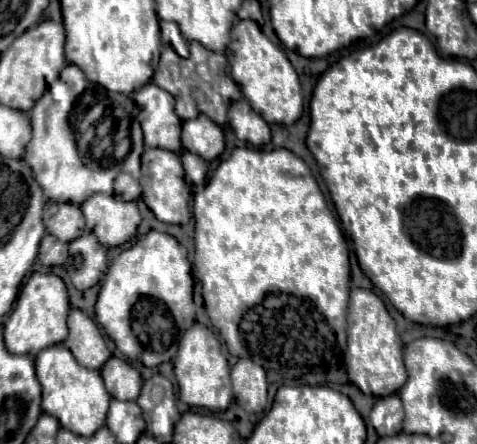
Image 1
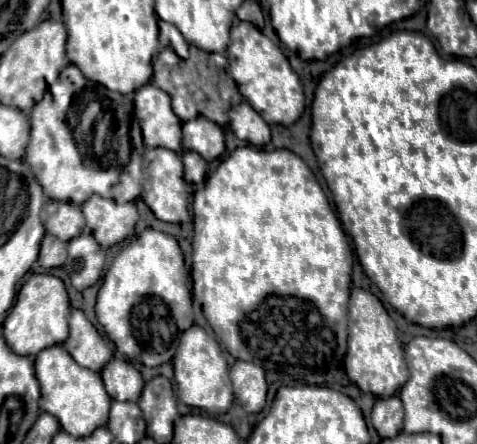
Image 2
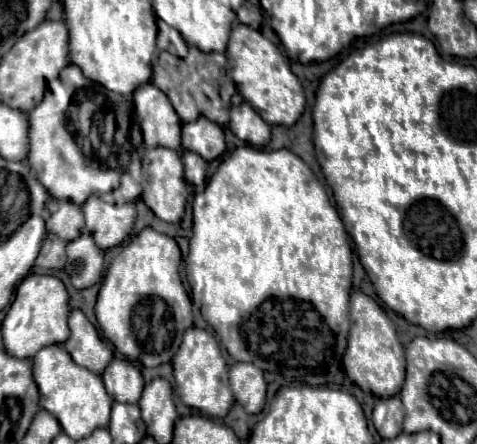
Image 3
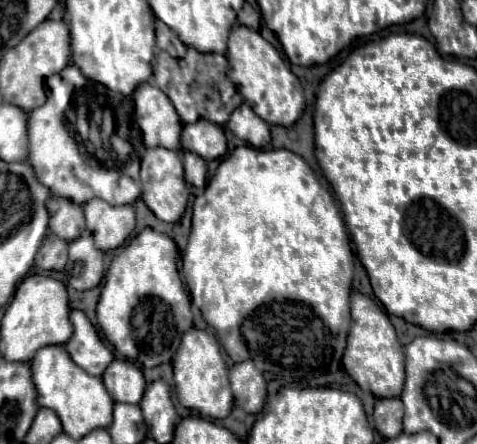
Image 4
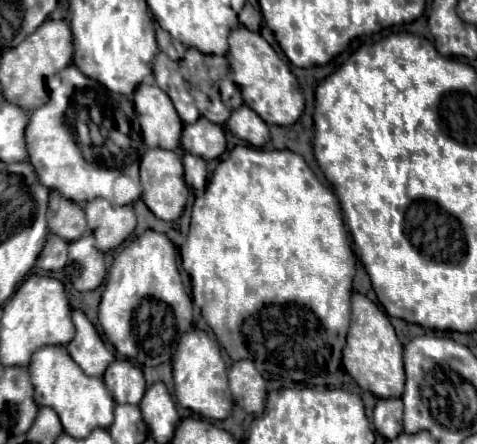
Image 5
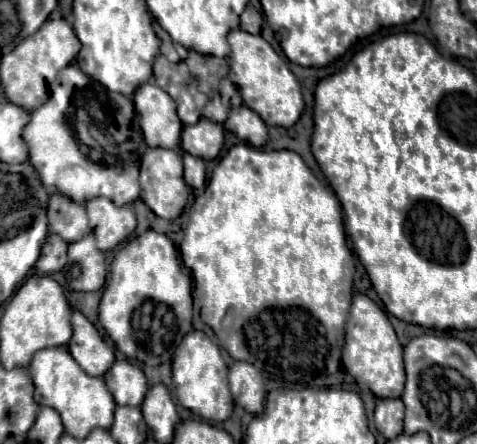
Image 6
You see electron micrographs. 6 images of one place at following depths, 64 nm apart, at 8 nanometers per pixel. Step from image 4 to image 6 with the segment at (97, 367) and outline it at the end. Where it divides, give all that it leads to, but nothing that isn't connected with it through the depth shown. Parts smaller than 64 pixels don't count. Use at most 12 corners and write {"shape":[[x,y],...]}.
{"shape":[[78,310],[72,314],[72,358],[90,376],[104,376],[112,348]]}

